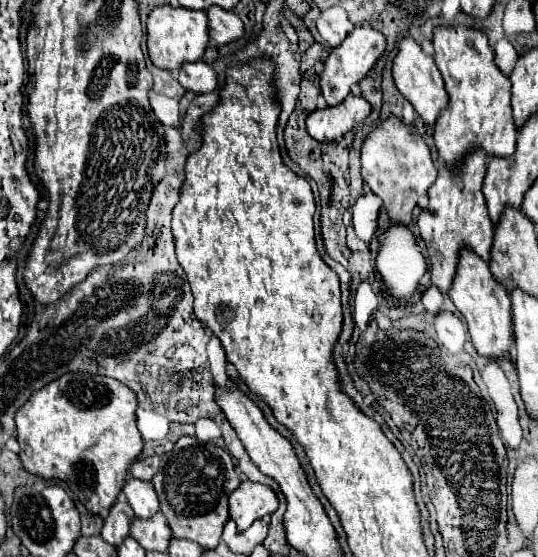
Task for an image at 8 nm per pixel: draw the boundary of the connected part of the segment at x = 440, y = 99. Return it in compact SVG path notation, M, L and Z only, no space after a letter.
M403 39L401 45L399 45L399 53L393 61L393 79L395 79L395 85L397 85L399 93L415 107L415 111L423 119L423 123L433 127L439 113L443 109L447 109L447 105L449 105L449 95L445 91L441 73L435 65L433 57L425 55L423 49L413 39Z

